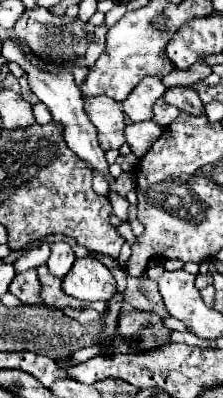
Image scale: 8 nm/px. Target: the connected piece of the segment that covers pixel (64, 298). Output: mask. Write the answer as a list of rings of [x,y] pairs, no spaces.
[[[41,265],[39,267],[39,279],[41,279],[41,299],[55,307],[55,309],[65,309],[65,307],[71,307],[71,309],[77,309],[77,311],[83,311],[83,309],[95,309],[99,313],[107,311],[107,303],[105,301],[79,301],[71,295],[67,295],[63,289],[61,289],[61,279],[55,279],[49,271],[47,271],[47,265]]]

